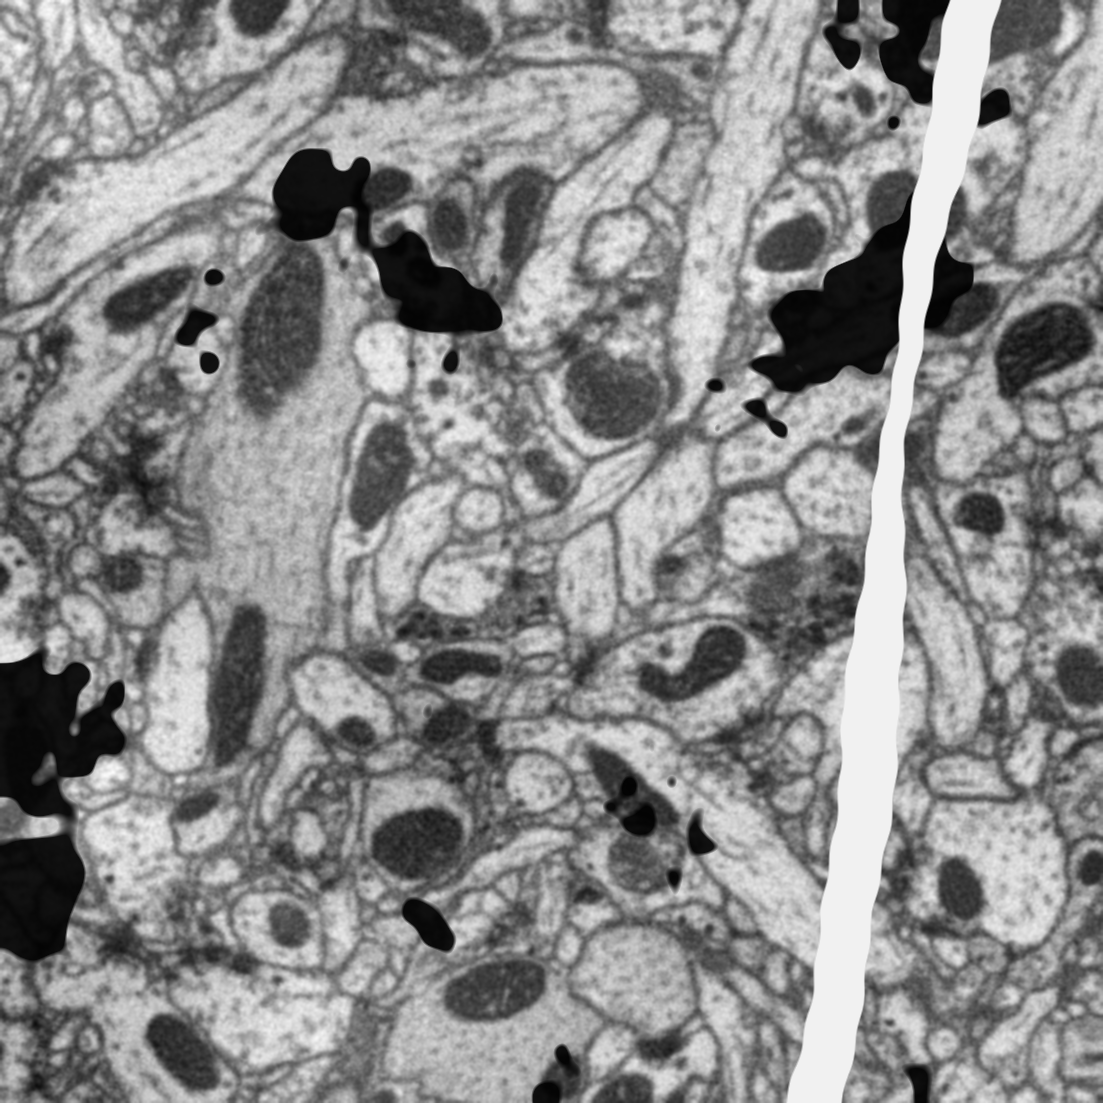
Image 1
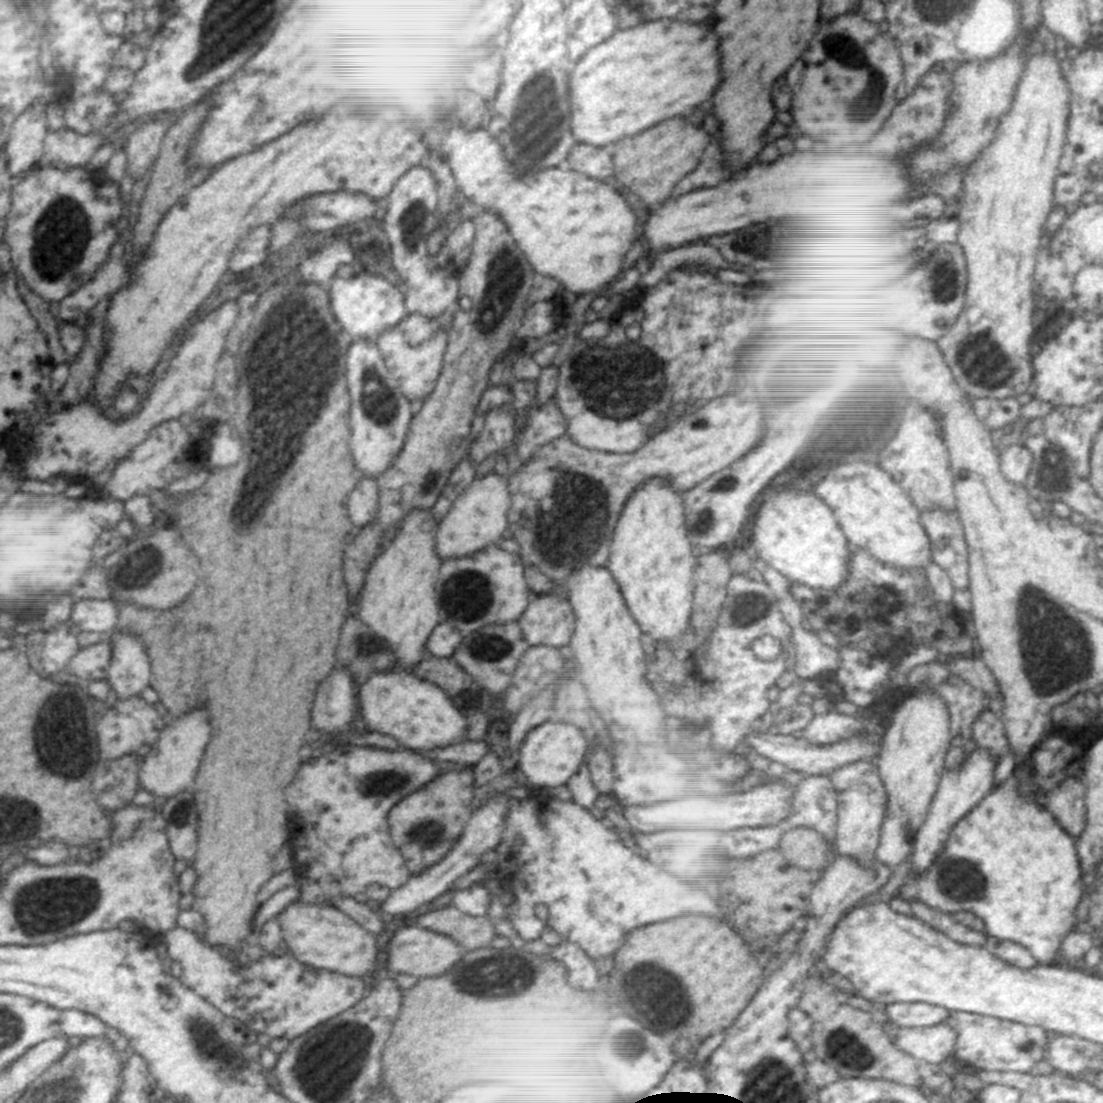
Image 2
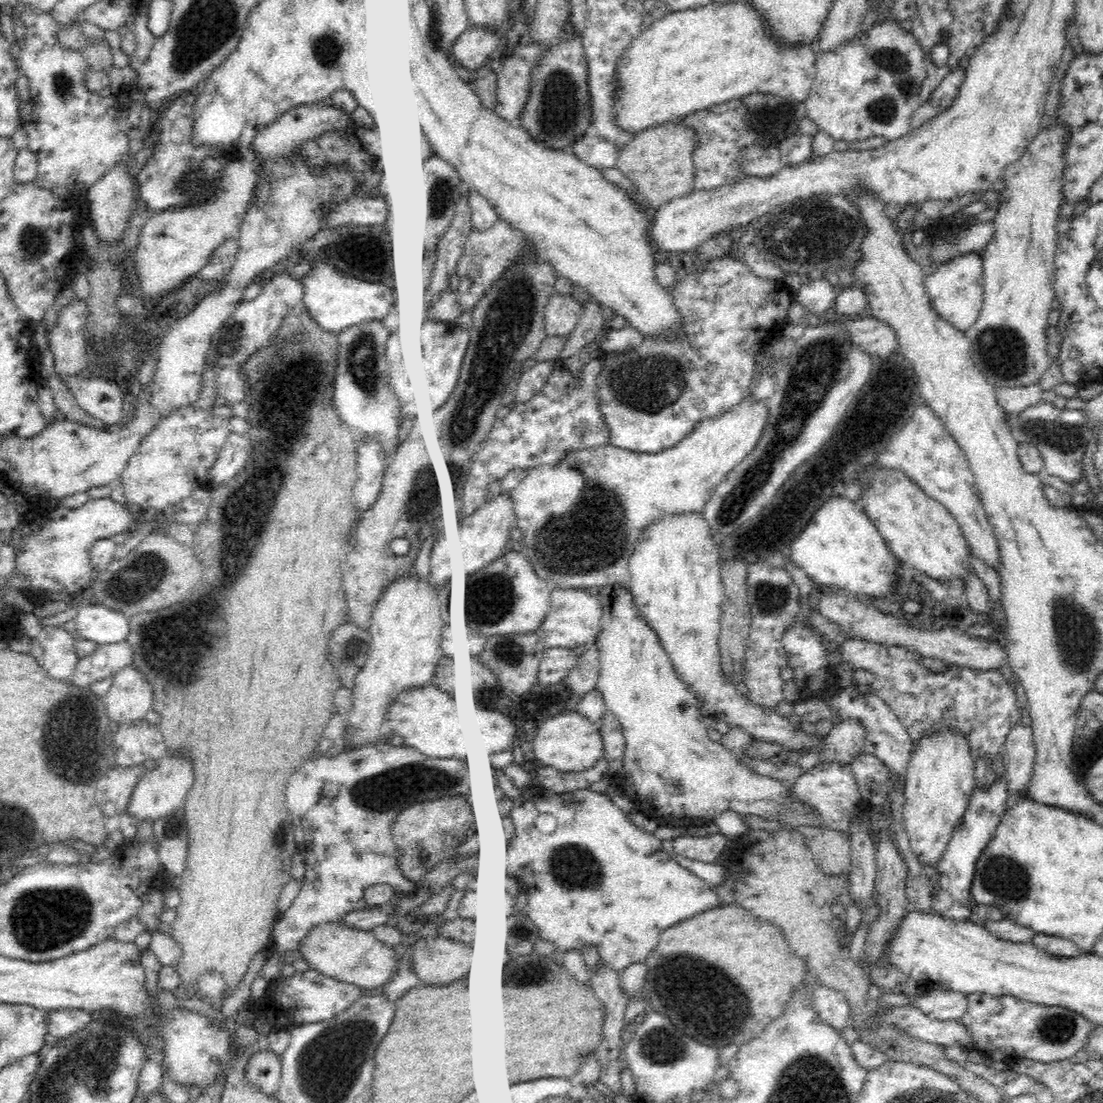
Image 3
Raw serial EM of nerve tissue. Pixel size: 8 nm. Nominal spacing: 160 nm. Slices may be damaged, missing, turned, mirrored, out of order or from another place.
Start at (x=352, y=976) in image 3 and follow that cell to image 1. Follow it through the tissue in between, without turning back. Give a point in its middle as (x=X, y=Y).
(x=281, y=929)

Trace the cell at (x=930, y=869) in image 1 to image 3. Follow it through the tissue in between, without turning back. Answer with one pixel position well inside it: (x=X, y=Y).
(x=1062, y=875)

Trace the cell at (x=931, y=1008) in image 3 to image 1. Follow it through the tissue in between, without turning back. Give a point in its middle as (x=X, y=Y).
(x=943, y=1043)

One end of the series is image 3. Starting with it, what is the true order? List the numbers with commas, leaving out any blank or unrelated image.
3, 2, 1

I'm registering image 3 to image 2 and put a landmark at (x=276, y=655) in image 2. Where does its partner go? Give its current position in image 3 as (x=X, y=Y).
(x=280, y=659)

